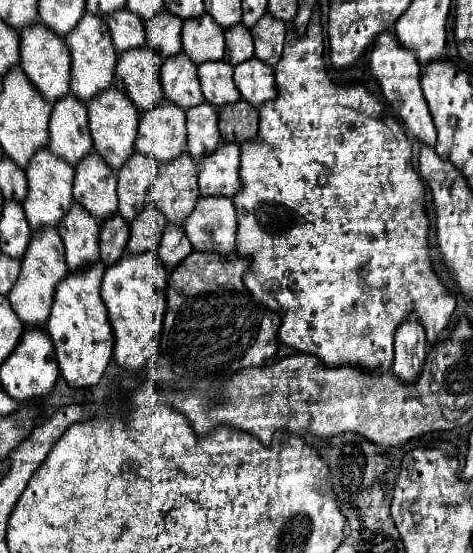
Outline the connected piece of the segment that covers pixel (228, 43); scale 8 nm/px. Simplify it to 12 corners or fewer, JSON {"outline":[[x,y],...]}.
{"outline":[[247,27],[225,31],[225,61],[231,67],[253,57]]}

